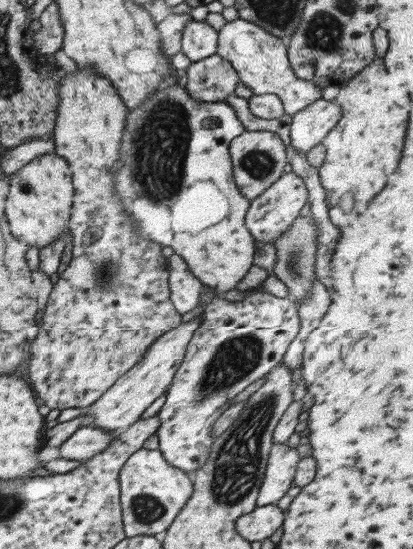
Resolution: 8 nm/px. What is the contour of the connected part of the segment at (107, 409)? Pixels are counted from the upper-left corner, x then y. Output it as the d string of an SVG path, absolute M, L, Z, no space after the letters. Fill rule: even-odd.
M192 320L185 324L181 322L177 328L165 333L151 344L149 351L143 355L139 363L120 376L113 387L109 388L109 391L105 392L97 402L85 408L81 415L86 418L87 425L116 432L116 430L126 430L136 423L147 408L167 392L177 369L181 367L185 354L187 354L187 346L201 322L202 320Z

